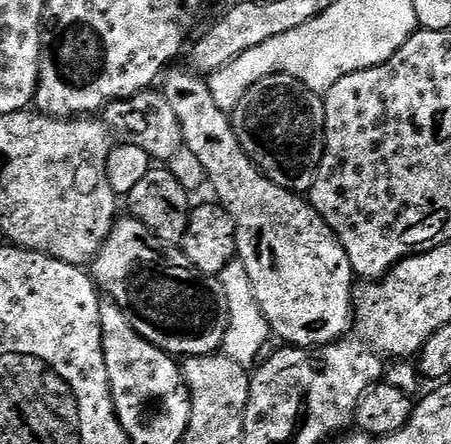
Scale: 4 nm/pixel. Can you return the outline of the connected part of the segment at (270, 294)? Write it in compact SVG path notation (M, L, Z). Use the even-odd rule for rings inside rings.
M171 67L165 73L160 90L168 102L172 102L172 111L180 122L185 151L190 151L195 162L206 171L214 187L213 199L222 205L236 225L236 256L242 261L244 270L248 270L252 294L256 294L256 302L271 333L275 337L279 336L283 345L296 348L322 348L326 344L335 344L351 331L354 311L352 293L356 287L356 277L348 262L348 254L344 254L344 246L340 246L328 222L316 214L305 195L284 190L284 186L276 186L276 182L269 180L250 161L236 138L233 119L224 110L220 110L220 106L216 106L216 98L212 98L209 83L201 75L177 67Z

